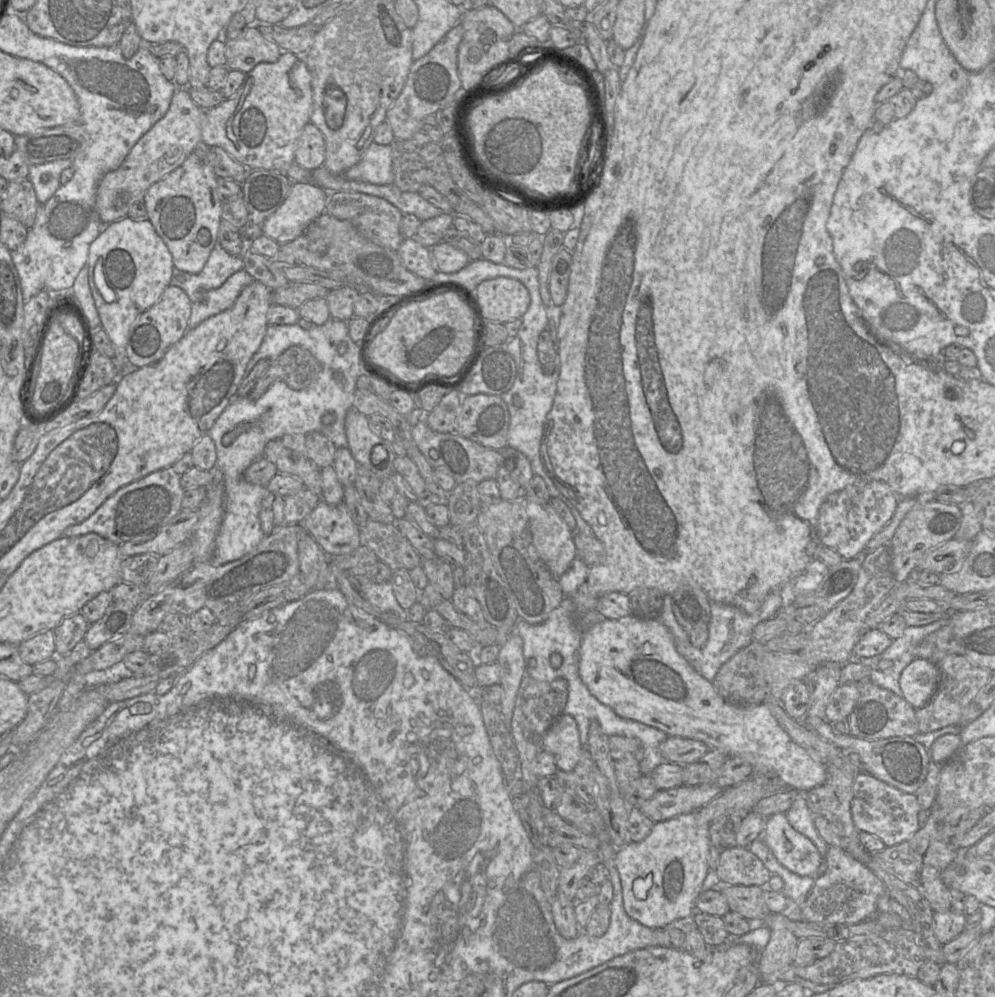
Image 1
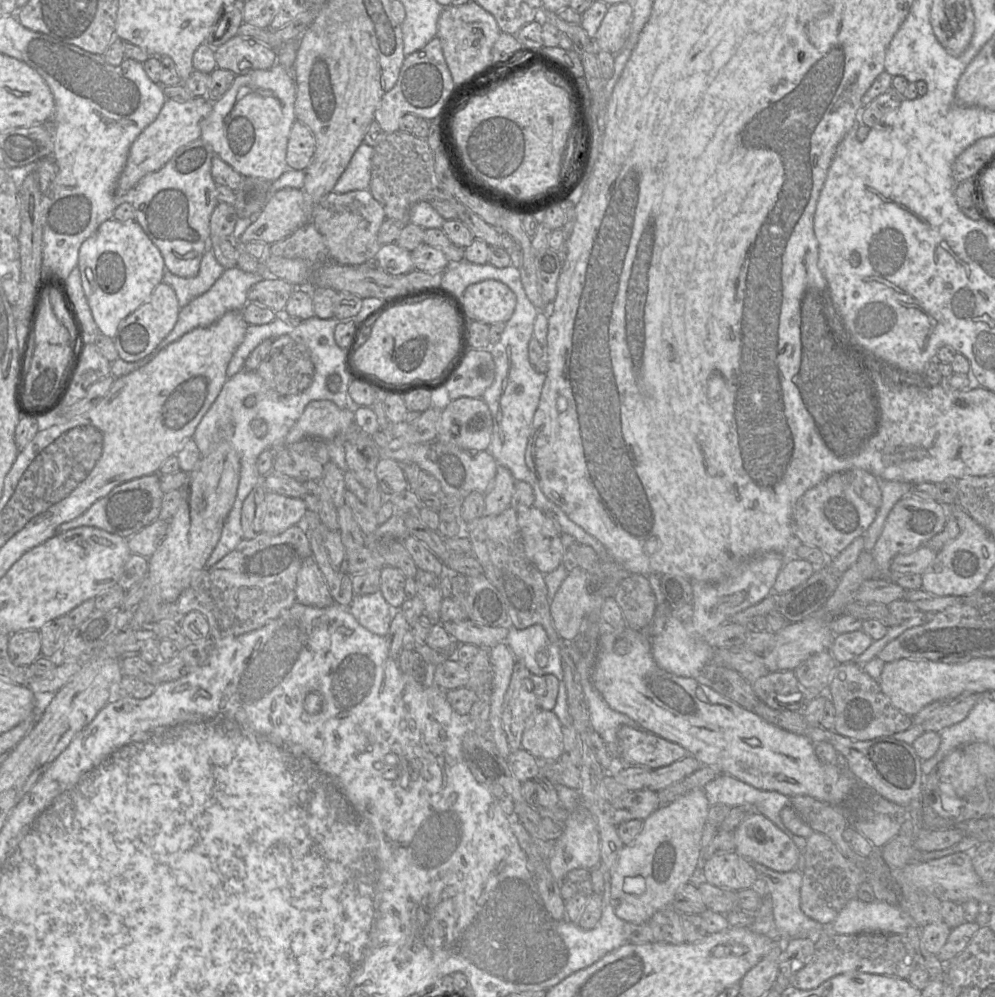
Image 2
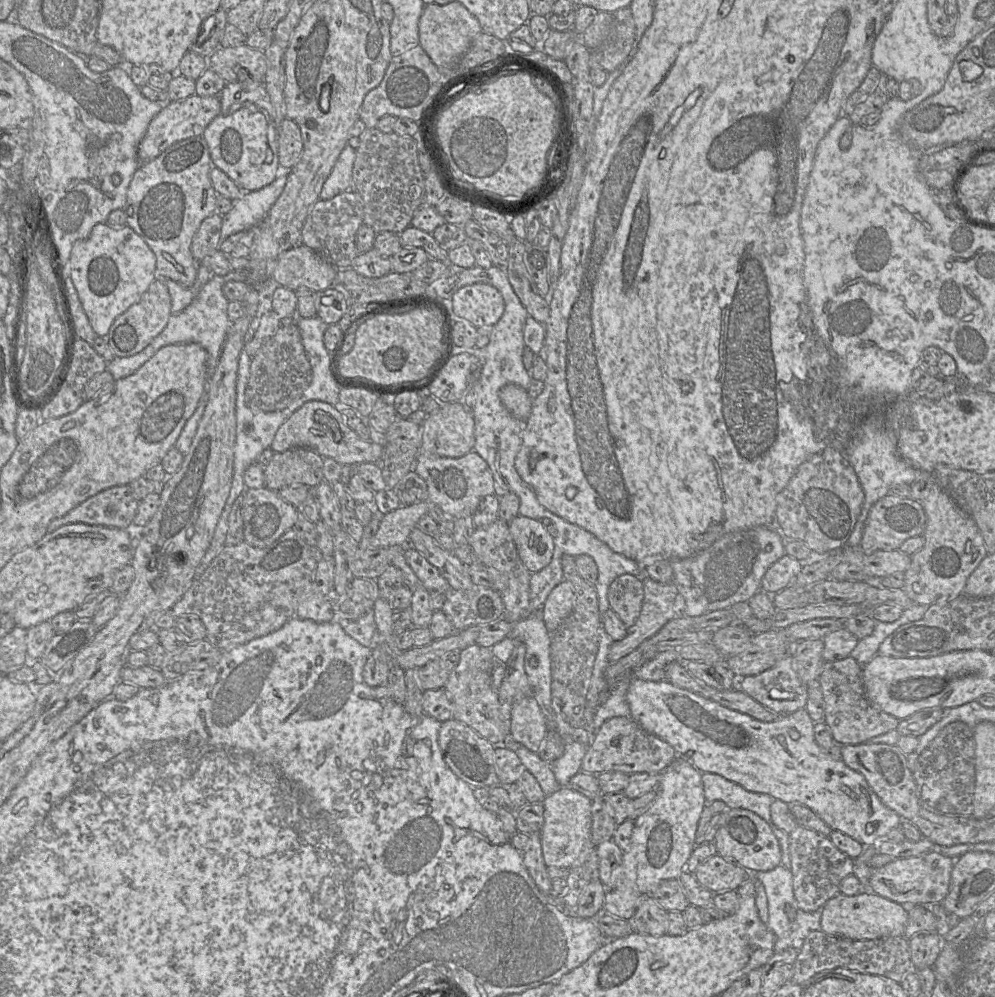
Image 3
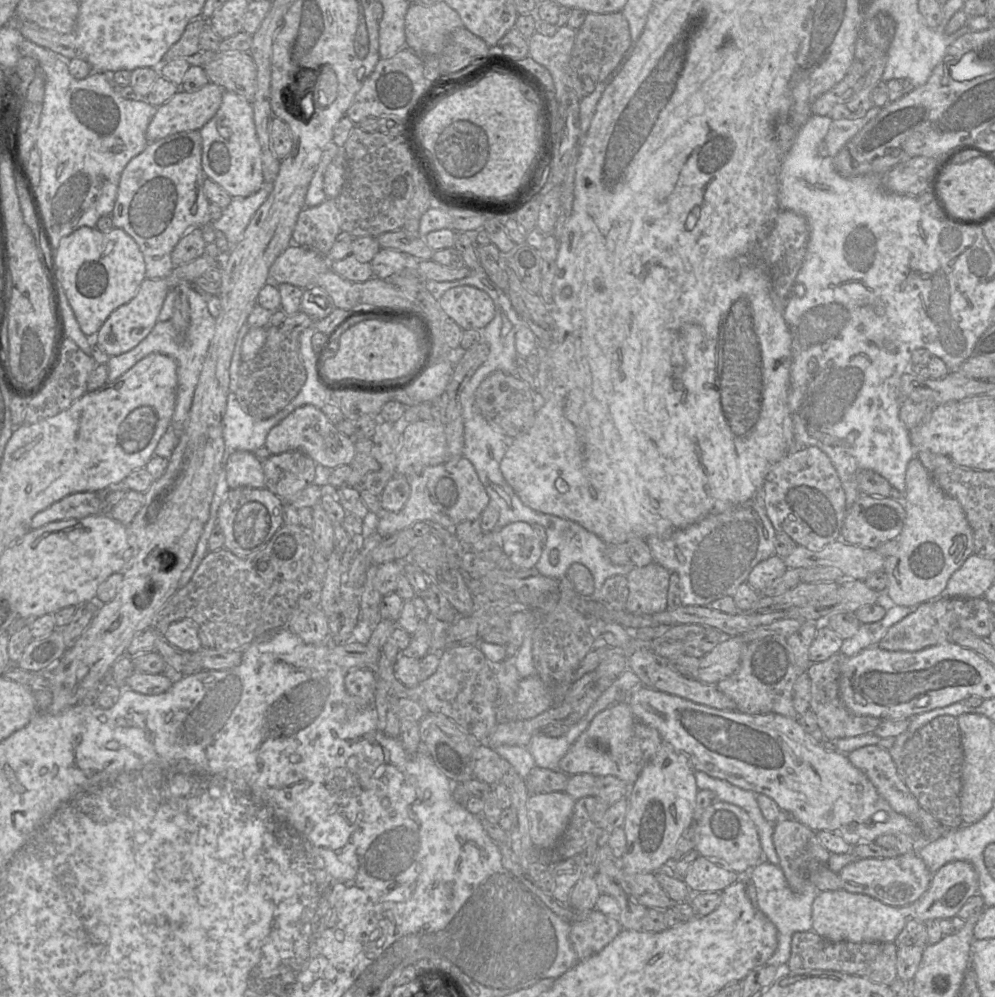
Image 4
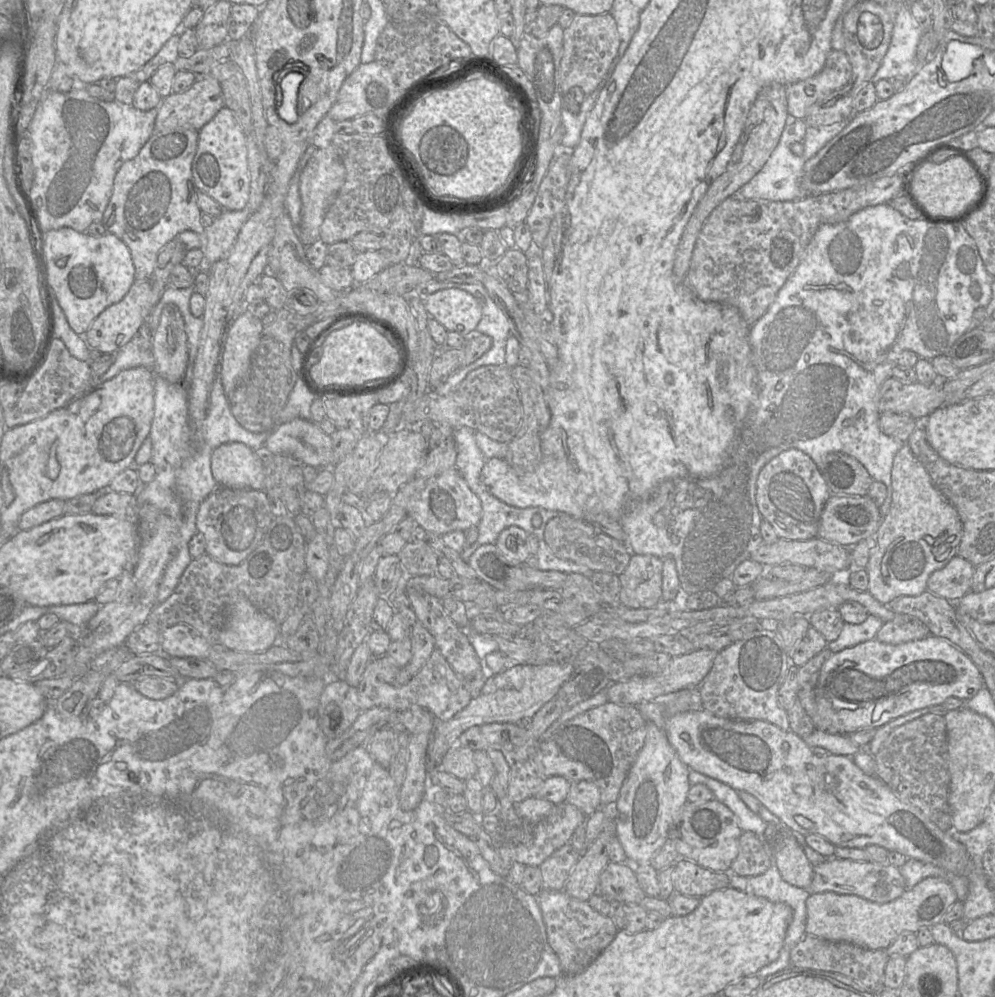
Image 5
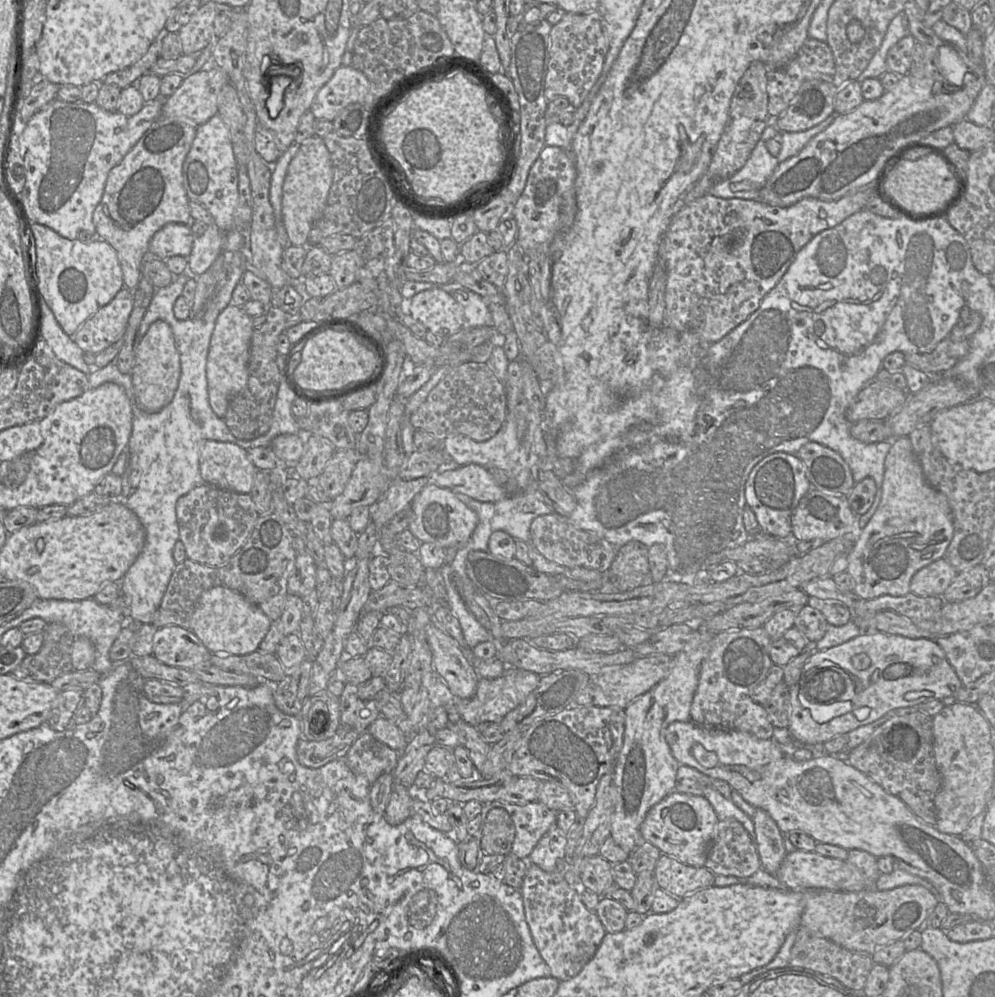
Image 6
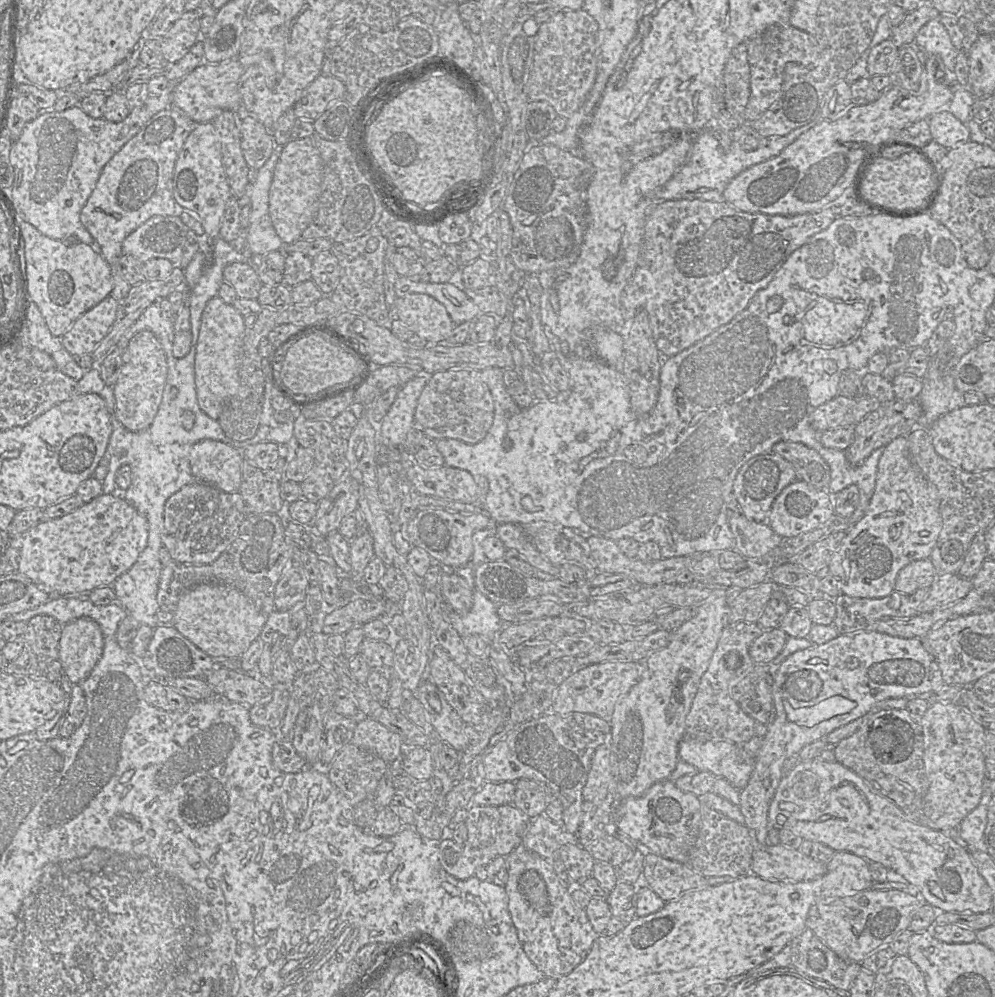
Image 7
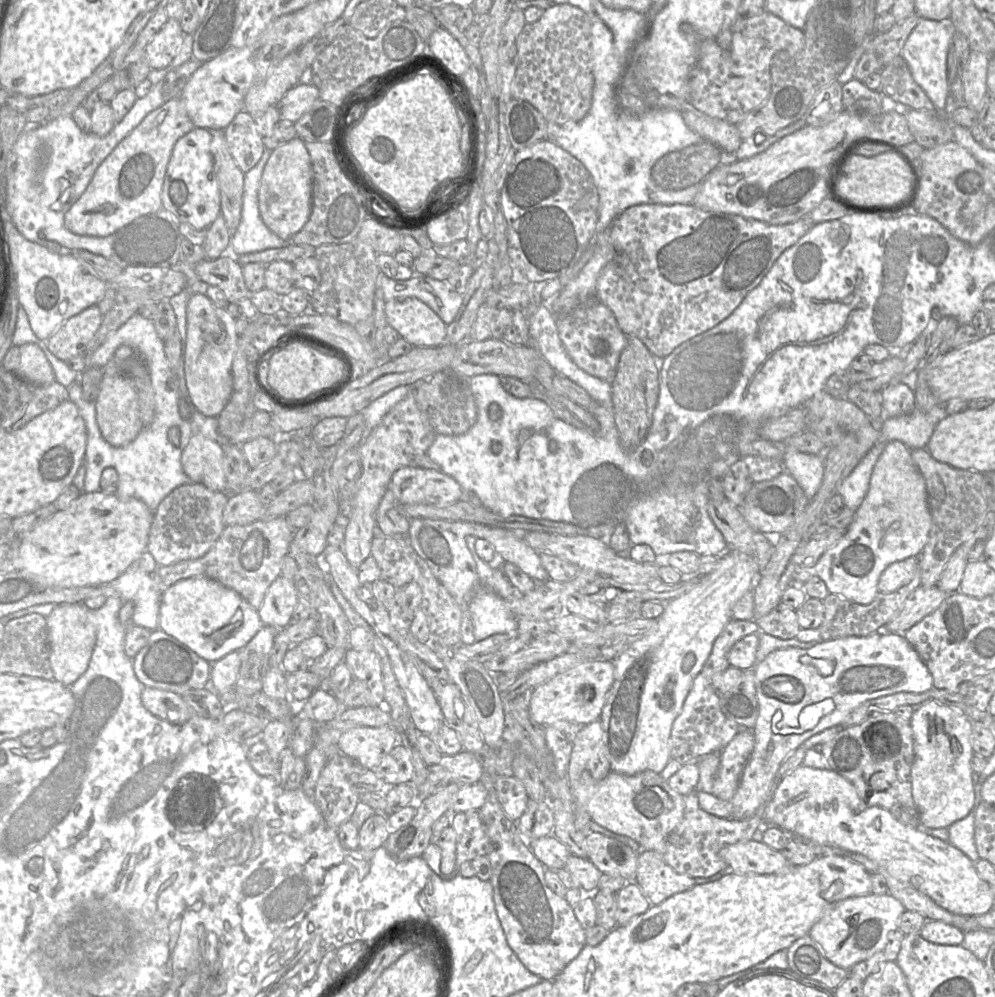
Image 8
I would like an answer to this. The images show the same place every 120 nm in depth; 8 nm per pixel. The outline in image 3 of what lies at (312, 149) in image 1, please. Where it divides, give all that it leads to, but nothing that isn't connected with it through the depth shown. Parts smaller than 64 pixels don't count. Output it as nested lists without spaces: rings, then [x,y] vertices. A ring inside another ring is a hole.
[[[284,118],[279,127],[278,159],[283,167],[292,169],[303,151],[299,126],[291,119]]]

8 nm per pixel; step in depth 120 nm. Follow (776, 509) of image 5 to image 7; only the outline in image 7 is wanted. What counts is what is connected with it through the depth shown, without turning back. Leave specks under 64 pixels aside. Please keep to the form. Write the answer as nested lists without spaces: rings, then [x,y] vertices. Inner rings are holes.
[[[764,453],[753,457],[741,467],[734,481],[733,493],[748,519],[767,523],[775,499],[784,488],[797,480],[798,475],[790,462],[777,454]]]

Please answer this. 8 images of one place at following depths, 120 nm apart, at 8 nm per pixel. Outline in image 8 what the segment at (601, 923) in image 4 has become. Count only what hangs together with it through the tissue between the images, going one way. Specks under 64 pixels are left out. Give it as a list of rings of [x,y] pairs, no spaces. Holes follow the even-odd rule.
[[[494,791],[478,810],[488,837],[494,849],[487,855],[492,874],[489,879],[493,887],[493,901],[496,914],[503,929],[509,947],[522,964],[533,974],[543,980],[553,980],[580,953],[586,945],[586,930],[575,917],[573,907],[564,897],[555,894],[546,884],[546,867],[536,858],[527,841],[522,838],[515,822],[509,820],[498,802]]]

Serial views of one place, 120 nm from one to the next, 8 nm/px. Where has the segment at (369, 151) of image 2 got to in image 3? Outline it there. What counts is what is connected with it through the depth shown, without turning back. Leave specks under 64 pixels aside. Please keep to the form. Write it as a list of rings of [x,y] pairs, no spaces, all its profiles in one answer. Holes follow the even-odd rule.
[[[349,145],[343,148],[330,175],[323,184],[319,199],[332,199],[342,192],[351,190],[355,155],[355,148]]]

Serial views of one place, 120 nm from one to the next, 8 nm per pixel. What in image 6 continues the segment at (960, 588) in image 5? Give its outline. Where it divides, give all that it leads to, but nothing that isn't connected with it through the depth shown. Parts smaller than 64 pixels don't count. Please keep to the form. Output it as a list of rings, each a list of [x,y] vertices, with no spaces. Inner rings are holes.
[[[938,559],[914,574],[910,593],[921,597],[942,596],[957,574],[948,560]]]

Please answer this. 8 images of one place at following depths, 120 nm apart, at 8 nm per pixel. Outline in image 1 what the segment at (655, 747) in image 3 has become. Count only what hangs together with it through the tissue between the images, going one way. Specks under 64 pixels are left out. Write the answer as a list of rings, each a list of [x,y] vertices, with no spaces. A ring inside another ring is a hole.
[[[668,737],[660,744],[659,750],[666,762],[685,766],[698,761],[710,749],[699,740]]]

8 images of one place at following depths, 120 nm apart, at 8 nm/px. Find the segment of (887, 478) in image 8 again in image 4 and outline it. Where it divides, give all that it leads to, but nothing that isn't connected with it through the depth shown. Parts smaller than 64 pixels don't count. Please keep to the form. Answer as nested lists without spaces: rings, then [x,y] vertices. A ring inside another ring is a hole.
[[[916,456],[907,465],[905,482],[903,501],[906,518],[900,535],[895,538],[899,541],[900,548],[896,555],[885,558],[883,571],[887,574],[888,584],[879,593],[885,593],[891,605],[916,607],[945,596],[944,590],[951,575],[974,554],[974,540],[973,531],[960,504],[938,486]]]

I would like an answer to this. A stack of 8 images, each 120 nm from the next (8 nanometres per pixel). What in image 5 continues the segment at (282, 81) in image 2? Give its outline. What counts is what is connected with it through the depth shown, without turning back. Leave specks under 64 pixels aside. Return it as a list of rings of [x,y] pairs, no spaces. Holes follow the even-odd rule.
[[[227,106],[199,130],[197,151],[193,159],[192,173],[197,190],[218,201],[224,210],[241,210],[247,206],[250,195],[247,134],[234,113]]]

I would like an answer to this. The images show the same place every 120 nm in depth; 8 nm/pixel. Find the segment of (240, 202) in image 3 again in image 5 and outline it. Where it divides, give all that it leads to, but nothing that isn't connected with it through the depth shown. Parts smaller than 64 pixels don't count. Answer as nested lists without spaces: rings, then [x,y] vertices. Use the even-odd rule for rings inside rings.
[[[247,207],[241,210],[224,210],[206,228],[206,239],[201,239],[200,247],[204,253],[204,261],[198,267],[201,271],[208,272],[211,265],[231,251],[242,226],[252,213]]]

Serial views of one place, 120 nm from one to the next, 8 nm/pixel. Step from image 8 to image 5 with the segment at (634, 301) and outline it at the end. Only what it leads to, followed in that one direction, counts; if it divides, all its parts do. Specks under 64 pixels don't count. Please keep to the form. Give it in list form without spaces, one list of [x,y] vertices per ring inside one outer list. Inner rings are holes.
[[[898,172],[846,190],[806,195],[794,201],[753,200],[737,196],[727,198],[712,210],[705,221],[684,282],[700,300],[734,307],[751,325],[768,310],[779,290],[795,272],[819,226],[843,222],[866,207],[886,204],[903,194],[901,186],[906,173]]]

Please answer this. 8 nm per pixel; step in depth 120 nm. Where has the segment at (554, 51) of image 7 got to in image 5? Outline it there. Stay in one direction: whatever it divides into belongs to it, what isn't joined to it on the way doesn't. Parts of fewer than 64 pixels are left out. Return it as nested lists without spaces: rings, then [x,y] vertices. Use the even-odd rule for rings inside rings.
[[[611,13],[604,14],[576,14],[571,25],[564,30],[563,54],[560,64],[559,90],[564,95],[573,87],[580,87],[586,95],[595,91],[618,54],[621,39],[617,24]]]

